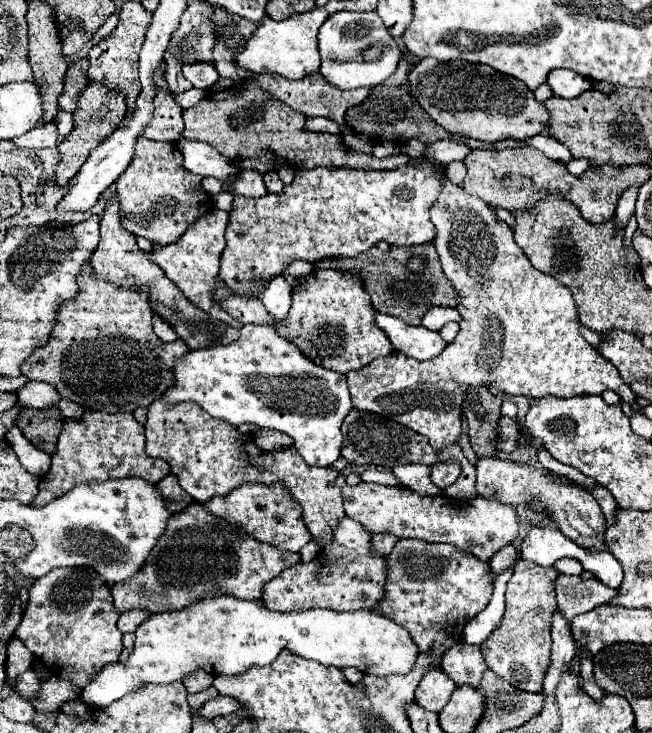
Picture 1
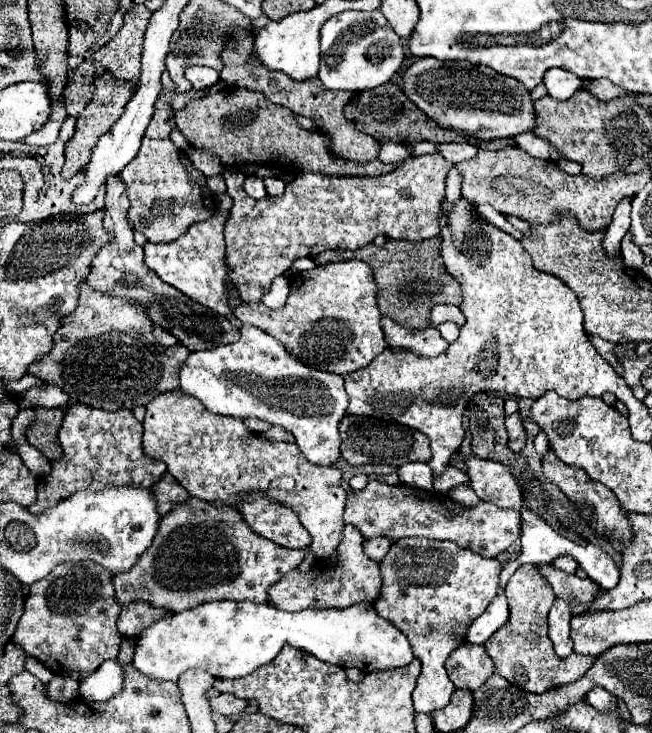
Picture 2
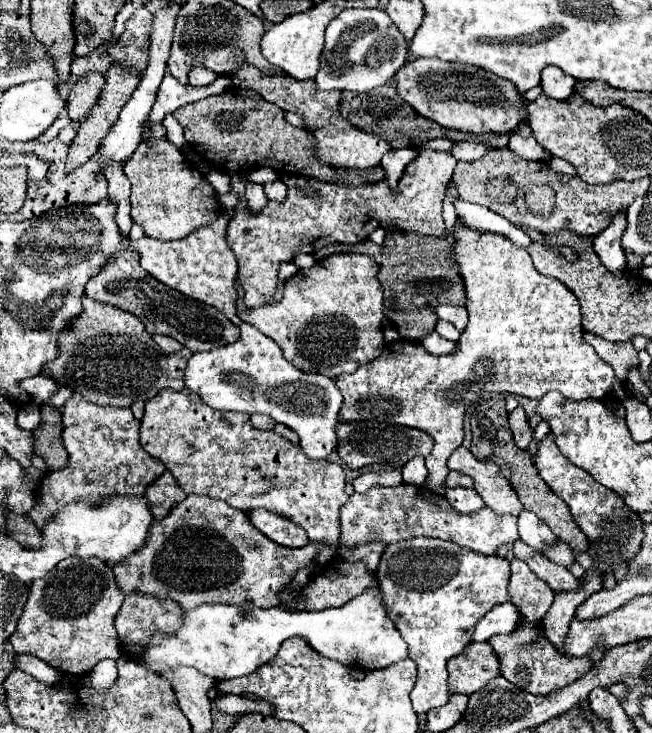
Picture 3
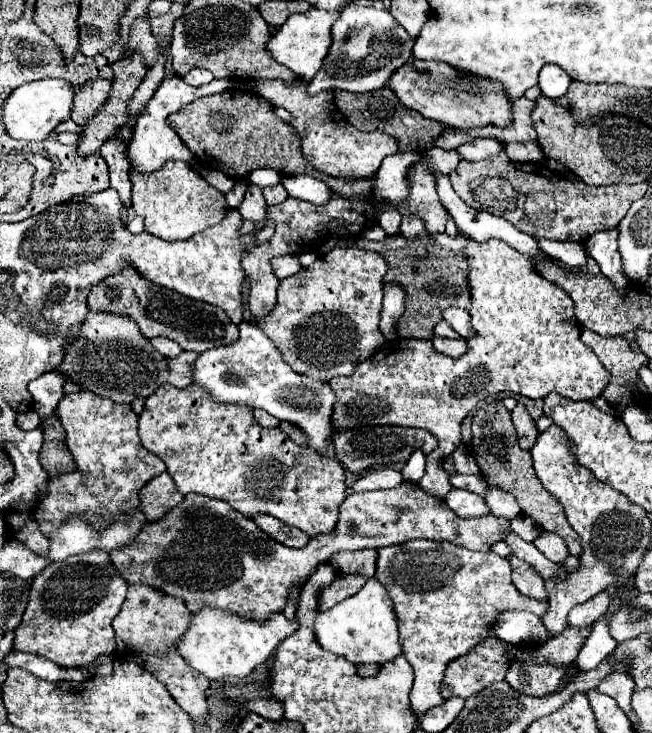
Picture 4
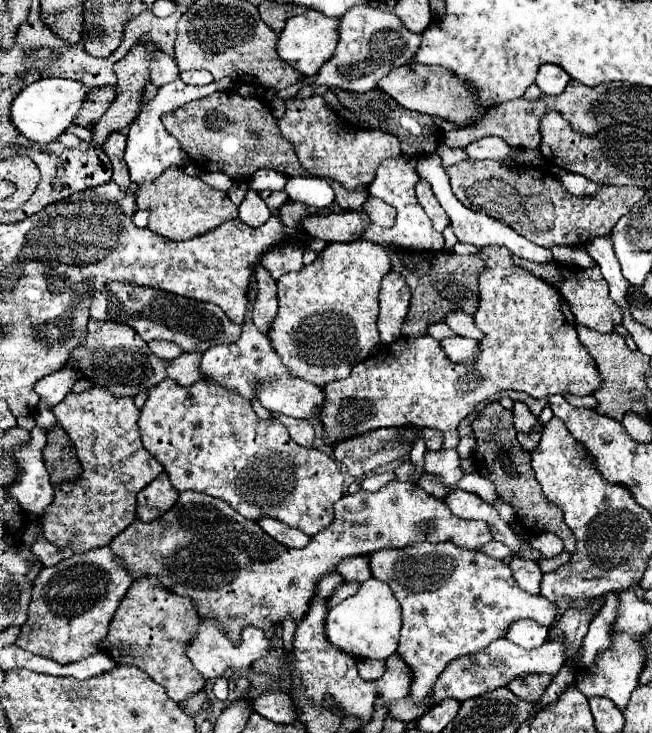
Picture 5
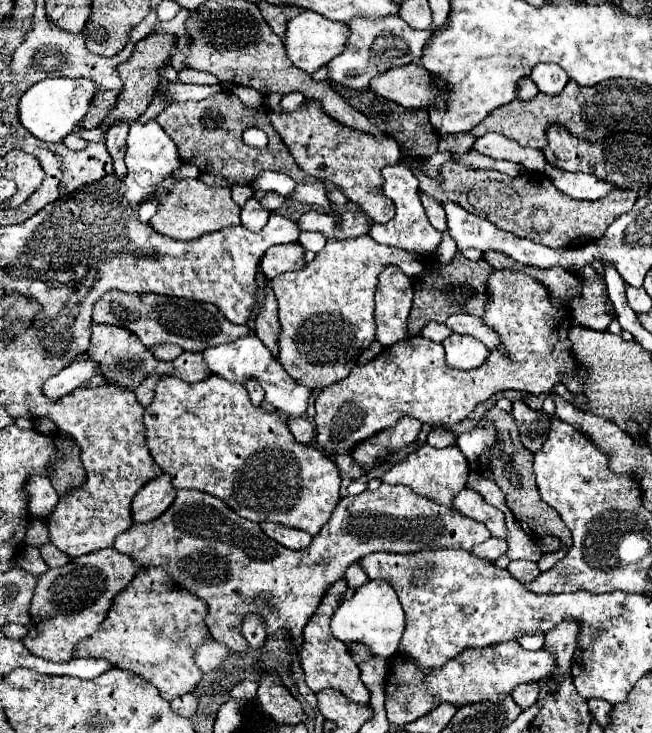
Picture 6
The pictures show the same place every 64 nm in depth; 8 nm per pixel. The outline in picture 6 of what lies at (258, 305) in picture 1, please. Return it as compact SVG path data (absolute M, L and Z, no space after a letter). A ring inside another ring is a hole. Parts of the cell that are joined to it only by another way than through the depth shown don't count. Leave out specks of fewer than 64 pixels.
M360 236L354 240L328 240L324 250L318 252L316 258L302 270L284 272L272 278L272 288L280 304L278 360L298 384L304 384L312 390L322 390L346 378L358 364L360 354L374 342L374 292L378 286L378 276L388 264L396 264L408 276L416 276L422 270L422 258L418 254L400 252L398 248L376 244L370 236Z

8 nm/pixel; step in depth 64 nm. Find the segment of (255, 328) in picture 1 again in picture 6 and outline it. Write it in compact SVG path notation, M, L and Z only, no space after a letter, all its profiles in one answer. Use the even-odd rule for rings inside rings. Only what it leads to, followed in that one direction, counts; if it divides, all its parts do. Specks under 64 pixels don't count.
M254 332L244 338L238 338L232 344L208 348L204 352L204 362L212 374L216 374L228 382L244 384L248 378L256 378L260 382L260 386L264 388L264 404L268 404L270 408L274 408L276 412L282 412L286 416L304 416L308 402L314 396L314 390L310 390L302 384L296 384L296 380L290 378L290 374L280 366L278 358L272 356L272 352L264 346L264 342Z

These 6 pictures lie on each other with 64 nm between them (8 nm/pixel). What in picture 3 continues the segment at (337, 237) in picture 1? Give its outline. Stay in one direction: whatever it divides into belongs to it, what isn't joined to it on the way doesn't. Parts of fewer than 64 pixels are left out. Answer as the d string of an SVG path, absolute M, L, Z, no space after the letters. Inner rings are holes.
M424 150L412 160L404 174L398 180L396 192L390 190L386 180L364 184L364 186L344 186L344 184L330 184L320 180L310 180L310 190L316 192L316 198L308 198L302 188L288 188L288 196L282 202L268 202L260 212L252 212L248 208L248 200L244 198L244 186L242 186L242 174L230 174L232 194L240 198L240 202L234 208L234 216L228 224L228 246L236 256L238 262L238 282L244 288L244 304L246 306L264 306L276 292L278 284L278 270L280 264L292 262L298 254L314 254L324 246L330 246L334 242L340 244L358 244L366 240L376 228L390 228L394 226L400 232L416 232L422 236L444 236L444 220L442 220L442 200L446 186L452 178L452 172L456 168L456 160L448 156L448 152L436 152L436 150Z

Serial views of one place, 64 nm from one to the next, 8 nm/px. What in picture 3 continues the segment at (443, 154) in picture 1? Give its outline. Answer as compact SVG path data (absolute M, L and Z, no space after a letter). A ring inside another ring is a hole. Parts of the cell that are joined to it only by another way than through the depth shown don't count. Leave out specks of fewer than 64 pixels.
M456 142L452 148L450 148L450 154L456 158L456 160L464 160L464 162L472 162L472 160L478 160L480 156L484 156L484 152L490 150L486 144L480 144L480 142Z

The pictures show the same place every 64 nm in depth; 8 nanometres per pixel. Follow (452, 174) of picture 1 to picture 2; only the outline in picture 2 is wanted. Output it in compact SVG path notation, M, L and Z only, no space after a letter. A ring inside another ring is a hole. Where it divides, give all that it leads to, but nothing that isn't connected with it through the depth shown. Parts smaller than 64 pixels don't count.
M452 166L448 176L446 176L446 200L444 200L444 208L450 208L460 198L460 186L462 186L462 174L460 174L460 170L456 166Z

